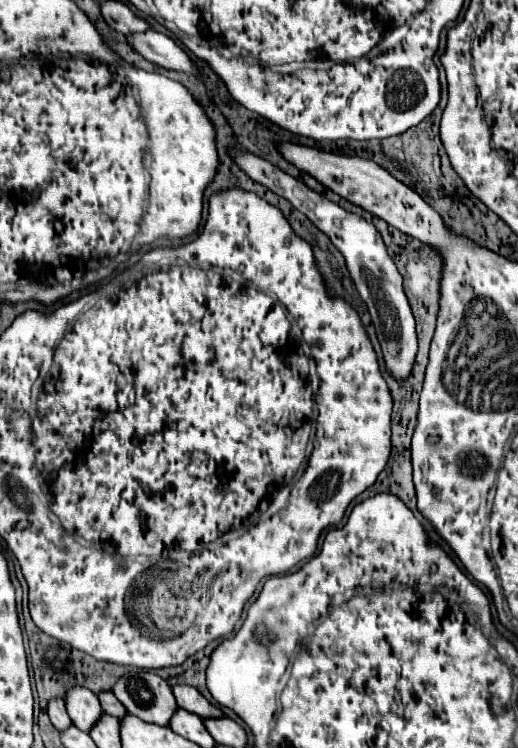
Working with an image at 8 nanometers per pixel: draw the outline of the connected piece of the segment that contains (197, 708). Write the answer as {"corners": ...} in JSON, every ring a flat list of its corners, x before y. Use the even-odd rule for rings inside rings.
{"corners":[[175,685,173,687,173,695,177,699,177,705,195,713,195,715,201,715,203,719,205,717,221,717,221,709,213,703,209,703,195,687,191,685]]}

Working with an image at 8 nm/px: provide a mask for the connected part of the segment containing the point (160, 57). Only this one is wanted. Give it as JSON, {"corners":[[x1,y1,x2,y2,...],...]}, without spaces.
{"corners":[[153,29,143,31,143,33,131,33,131,35,127,35,127,43,139,55,143,55,147,61,151,61,163,69,197,73,189,55,171,37,167,37,163,33,157,33]]}

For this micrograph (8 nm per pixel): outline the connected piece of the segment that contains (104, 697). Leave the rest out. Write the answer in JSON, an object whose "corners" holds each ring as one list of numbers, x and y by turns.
{"corners":[[99,691,97,697,99,697,101,707,103,707,105,713,115,715,115,717,123,717,125,715,125,707,115,699,115,695,111,691]]}

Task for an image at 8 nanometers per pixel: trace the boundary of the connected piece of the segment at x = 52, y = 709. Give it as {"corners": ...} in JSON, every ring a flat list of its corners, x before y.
{"corners":[[53,697,53,699,47,703,47,713,49,713,51,723,53,723,59,731,63,731,63,727,71,725,71,719,69,719,69,715,67,715,67,711,65,711,65,701,63,701,63,697]]}

